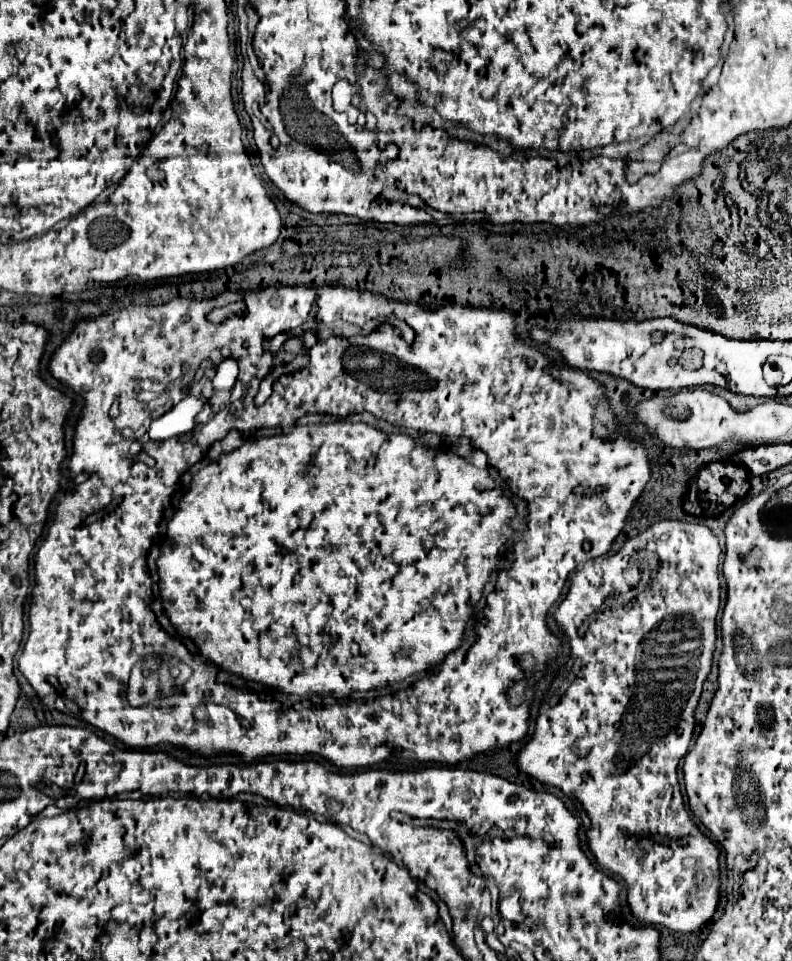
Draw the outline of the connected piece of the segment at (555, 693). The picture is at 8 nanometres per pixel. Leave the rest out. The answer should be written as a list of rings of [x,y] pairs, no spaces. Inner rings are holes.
[[[663,520],[663,522],[657,522],[655,526],[651,526],[649,530],[645,530],[643,532],[643,548],[647,548],[647,550],[651,550],[659,556],[661,570],[653,576],[653,582],[651,582],[649,590],[641,592],[629,604],[611,604],[613,598],[627,592],[627,590],[619,590],[619,588],[629,584],[629,582],[625,582],[625,576],[619,576],[619,578],[623,578],[621,584],[613,584],[611,592],[599,592],[599,590],[589,592],[591,584],[595,584],[595,588],[597,588],[599,572],[593,572],[591,564],[585,564],[583,570],[575,572],[575,576],[571,580],[571,588],[569,588],[565,600],[559,604],[557,614],[555,614],[555,620],[557,620],[559,628],[565,632],[565,636],[571,642],[571,658],[565,664],[567,670],[561,672],[553,680],[553,684],[551,684],[551,688],[549,688],[549,692],[547,692],[547,696],[545,696],[545,700],[539,708],[541,714],[539,714],[537,724],[535,724],[535,734],[523,746],[523,750],[519,752],[517,764],[521,766],[523,772],[531,774],[533,778],[537,778],[541,782],[547,782],[551,786],[561,788],[567,796],[575,796],[583,804],[583,808],[589,816],[591,828],[595,832],[595,836],[587,836],[589,848],[595,854],[597,864],[601,868],[611,870],[613,874],[621,876],[627,882],[627,886],[629,886],[627,902],[629,902],[631,912],[639,920],[649,922],[649,924],[659,924],[659,926],[665,926],[665,928],[675,930],[675,932],[693,932],[693,930],[701,928],[703,924],[711,922],[711,918],[717,910],[717,904],[719,904],[719,886],[721,886],[719,848],[699,830],[699,826],[691,820],[689,812],[685,810],[683,796],[681,796],[681,790],[679,790],[679,780],[677,780],[677,766],[679,766],[679,760],[689,750],[693,730],[695,730],[695,708],[697,708],[697,702],[699,702],[699,696],[701,696],[701,690],[703,690],[703,682],[707,680],[707,676],[711,672],[711,666],[713,666],[713,652],[715,652],[715,640],[717,640],[715,618],[717,618],[719,602],[721,602],[721,586],[719,586],[719,574],[717,574],[721,548],[719,548],[719,540],[713,536],[713,532],[707,526],[679,522],[679,520]],[[579,620],[581,620],[581,624],[585,624],[585,622],[589,622],[589,624],[583,630],[579,630]]]

